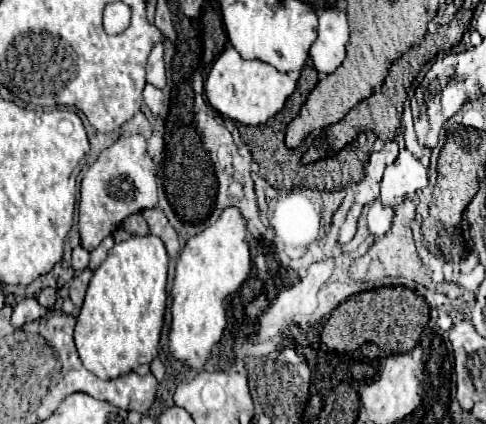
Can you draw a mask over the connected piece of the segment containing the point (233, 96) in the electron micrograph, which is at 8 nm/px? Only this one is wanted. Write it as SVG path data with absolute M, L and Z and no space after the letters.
M227 47L219 59L213 63L207 79L205 79L205 95L211 107L215 107L221 115L239 121L243 125L259 125L269 117L279 113L287 101L287 97L295 91L295 81L277 71L265 61L259 59L243 59L233 47Z

